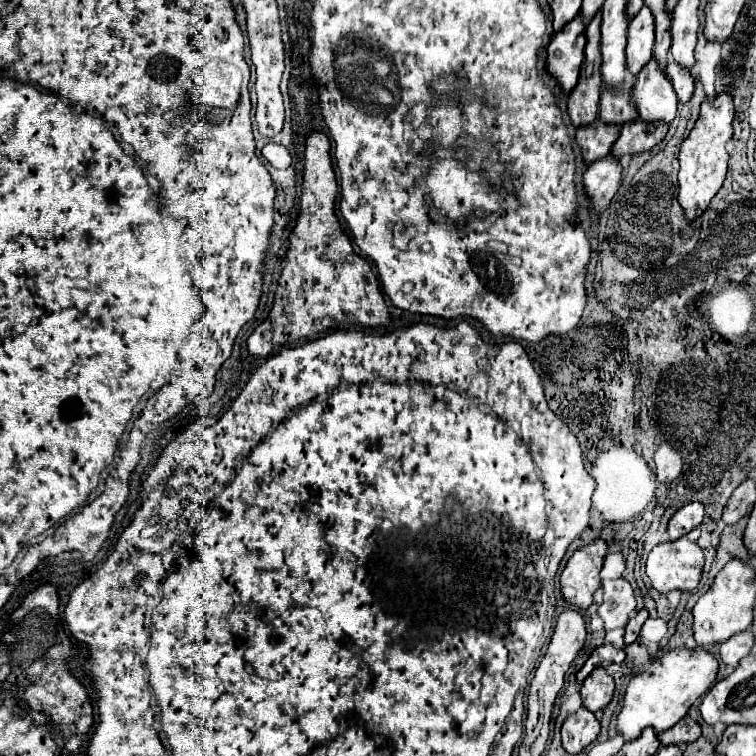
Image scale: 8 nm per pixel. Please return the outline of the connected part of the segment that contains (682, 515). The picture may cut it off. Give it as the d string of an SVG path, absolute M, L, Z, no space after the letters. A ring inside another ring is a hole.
M692 501L692 503L684 505L682 509L678 509L672 515L672 519L668 521L670 541L676 541L678 537L682 537L688 531L692 531L694 527L698 527L702 523L702 517L704 517L704 505L700 501Z

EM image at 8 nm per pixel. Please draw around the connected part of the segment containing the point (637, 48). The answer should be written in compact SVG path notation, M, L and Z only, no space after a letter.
M642 9L638 17L628 27L628 45L626 45L626 67L632 75L638 75L644 65L652 59L654 45L654 17L650 9Z

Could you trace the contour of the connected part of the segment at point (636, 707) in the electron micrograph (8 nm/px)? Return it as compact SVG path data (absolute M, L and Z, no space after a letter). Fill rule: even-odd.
M676 647L668 651L628 683L624 705L616 719L618 733L626 743L630 743L636 741L646 727L652 727L656 733L674 727L688 713L688 709L712 687L716 673L718 661L704 649L690 651L686 647Z

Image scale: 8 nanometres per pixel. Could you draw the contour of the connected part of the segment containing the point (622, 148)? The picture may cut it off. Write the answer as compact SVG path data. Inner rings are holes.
M634 121L634 125L622 125L620 137L612 145L612 157L620 161L624 155L640 155L652 151L664 137L666 125L644 125L642 121Z

